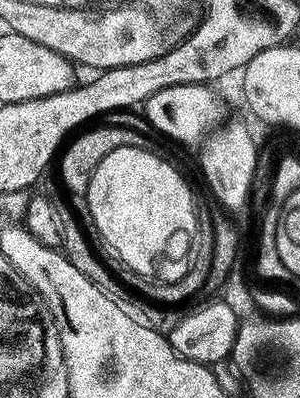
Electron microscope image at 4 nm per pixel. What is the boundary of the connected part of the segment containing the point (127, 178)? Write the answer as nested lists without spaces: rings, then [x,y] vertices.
[[[120,147],[104,155],[84,200],[99,235],[118,252],[129,272],[155,281],[176,281],[190,269],[198,213],[185,179],[148,149]]]

